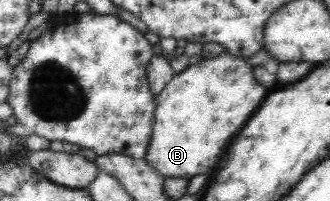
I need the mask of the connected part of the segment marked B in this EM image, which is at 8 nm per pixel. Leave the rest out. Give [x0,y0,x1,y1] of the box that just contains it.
[144,51,266,181]

